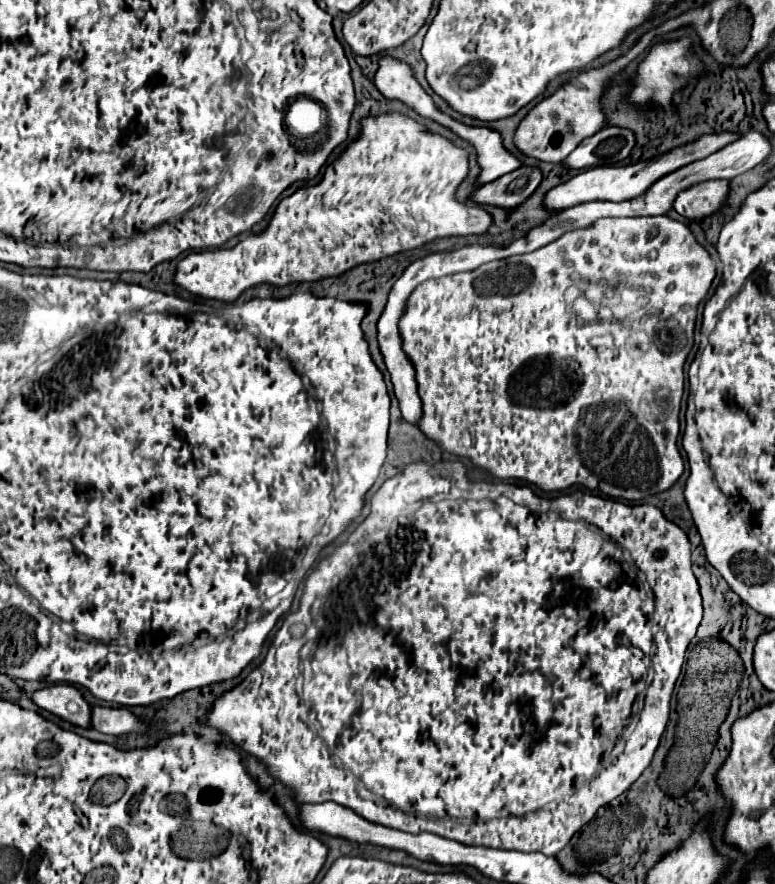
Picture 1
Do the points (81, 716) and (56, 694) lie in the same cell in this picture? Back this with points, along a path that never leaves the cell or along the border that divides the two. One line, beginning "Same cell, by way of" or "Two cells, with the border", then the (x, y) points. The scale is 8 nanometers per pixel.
Same cell, by way of (80, 717), (65, 713)

